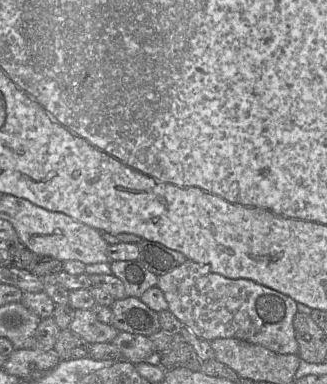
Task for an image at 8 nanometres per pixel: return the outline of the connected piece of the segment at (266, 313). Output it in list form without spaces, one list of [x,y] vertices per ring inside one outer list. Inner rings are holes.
[[[186,260],[182,265],[158,278],[157,287],[163,292],[168,310],[194,335],[206,341],[234,338],[265,347],[278,354],[298,355],[298,343],[293,318],[298,312],[292,298],[248,279],[229,279],[211,270],[208,265]]]

